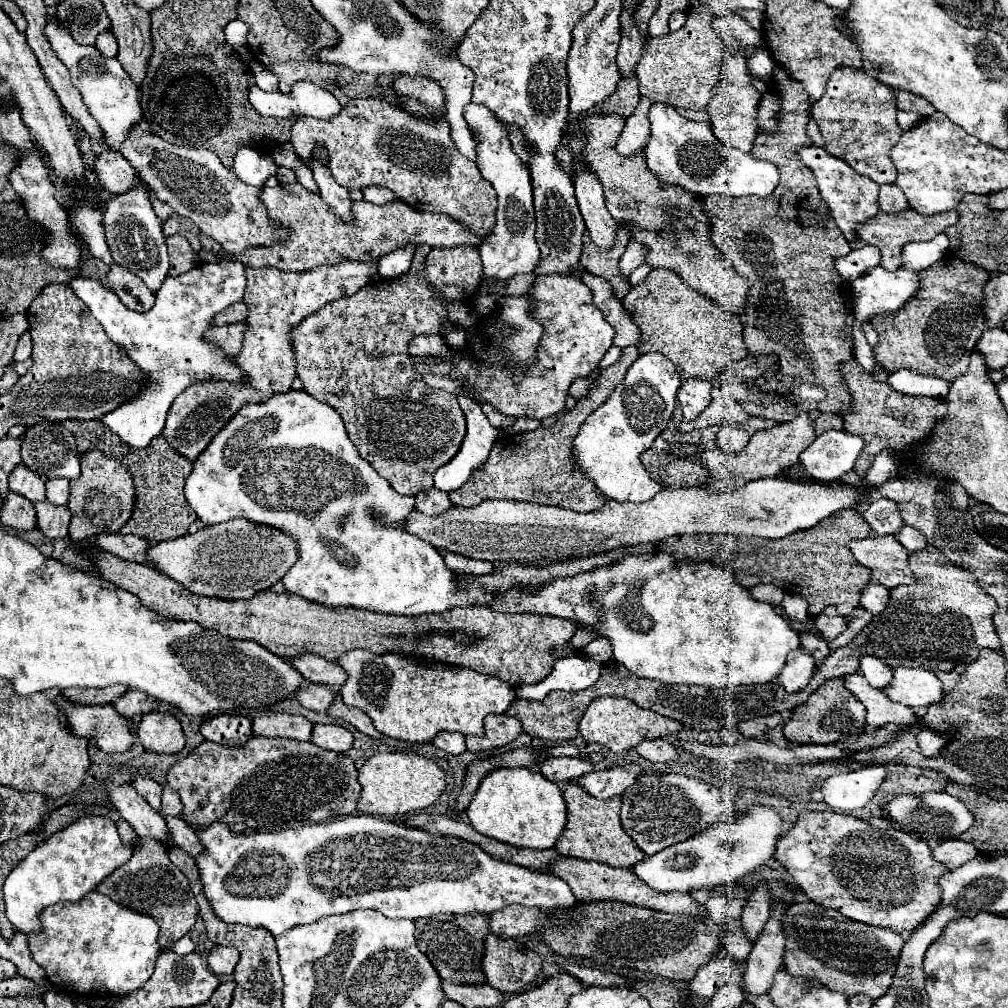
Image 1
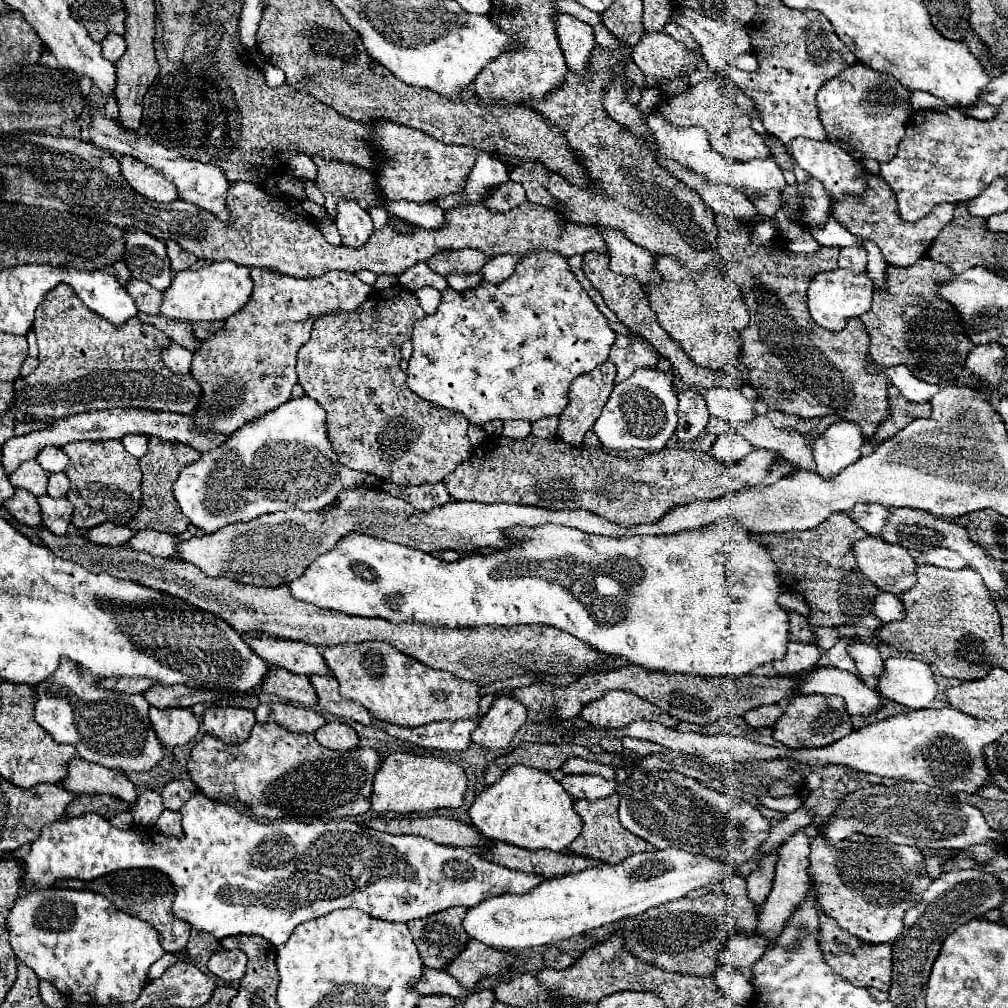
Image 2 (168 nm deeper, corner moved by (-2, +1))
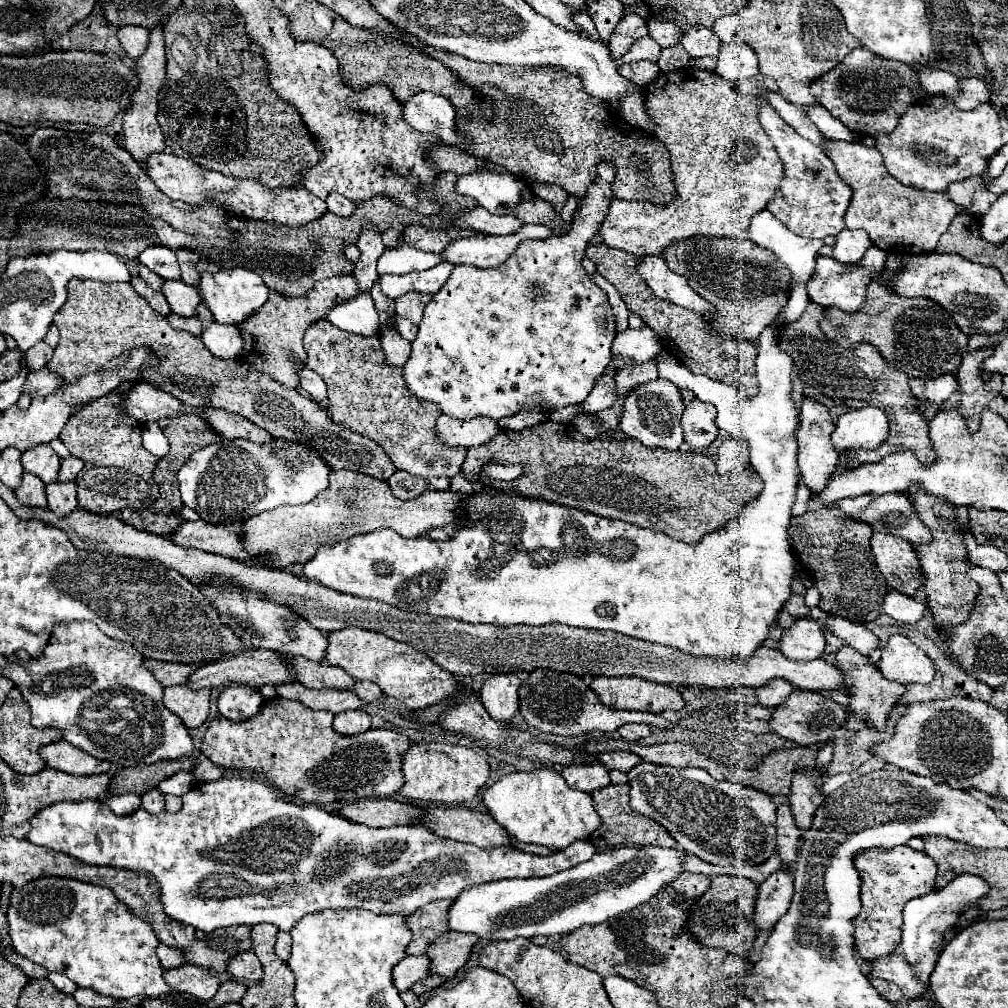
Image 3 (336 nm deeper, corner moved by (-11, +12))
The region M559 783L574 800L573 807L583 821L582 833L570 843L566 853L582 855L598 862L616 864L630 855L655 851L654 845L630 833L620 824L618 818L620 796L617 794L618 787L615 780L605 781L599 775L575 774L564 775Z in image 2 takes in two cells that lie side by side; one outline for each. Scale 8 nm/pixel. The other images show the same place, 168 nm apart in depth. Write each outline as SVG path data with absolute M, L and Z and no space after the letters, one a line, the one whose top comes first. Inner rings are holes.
M592 774L564 775L559 783L572 800L595 801L613 795L618 790L615 780L605 781L599 775Z
M617 792L595 801L574 800L573 807L583 821L583 829L582 833L567 847L566 853L582 855L598 862L616 864L630 855L655 851L654 845L622 827L618 818L619 801L620 796Z

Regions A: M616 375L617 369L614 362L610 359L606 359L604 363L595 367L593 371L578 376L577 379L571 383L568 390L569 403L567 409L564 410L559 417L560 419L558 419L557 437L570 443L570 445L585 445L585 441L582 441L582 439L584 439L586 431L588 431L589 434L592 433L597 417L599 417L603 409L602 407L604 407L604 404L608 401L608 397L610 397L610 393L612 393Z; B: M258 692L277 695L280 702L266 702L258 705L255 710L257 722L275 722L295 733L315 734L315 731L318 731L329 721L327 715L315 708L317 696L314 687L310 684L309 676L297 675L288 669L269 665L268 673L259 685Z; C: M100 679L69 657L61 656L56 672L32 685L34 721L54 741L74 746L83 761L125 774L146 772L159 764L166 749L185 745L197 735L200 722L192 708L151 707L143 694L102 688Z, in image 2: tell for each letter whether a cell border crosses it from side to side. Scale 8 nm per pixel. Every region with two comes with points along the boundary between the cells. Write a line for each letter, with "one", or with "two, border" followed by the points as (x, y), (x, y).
A: one
B: two, border (280, 701), (289, 701), (314, 708)
C: two, border (150, 706), (148, 708), (148, 715), (153, 731), (166, 748)

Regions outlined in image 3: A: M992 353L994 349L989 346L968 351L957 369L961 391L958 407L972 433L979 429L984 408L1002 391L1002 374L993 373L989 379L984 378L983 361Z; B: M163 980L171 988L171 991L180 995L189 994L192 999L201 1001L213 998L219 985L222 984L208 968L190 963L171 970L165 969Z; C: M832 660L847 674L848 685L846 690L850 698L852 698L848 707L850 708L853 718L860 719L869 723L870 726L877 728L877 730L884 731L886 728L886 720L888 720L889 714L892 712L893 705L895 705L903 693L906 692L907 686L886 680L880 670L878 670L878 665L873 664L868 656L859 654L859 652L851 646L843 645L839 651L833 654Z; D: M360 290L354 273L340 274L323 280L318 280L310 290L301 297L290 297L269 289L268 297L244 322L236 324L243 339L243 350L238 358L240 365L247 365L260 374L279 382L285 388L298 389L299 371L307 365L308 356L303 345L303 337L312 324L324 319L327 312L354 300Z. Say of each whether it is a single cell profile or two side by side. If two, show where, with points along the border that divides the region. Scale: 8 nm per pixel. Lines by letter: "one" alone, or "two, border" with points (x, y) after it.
A: one
B: one
C: one
D: one

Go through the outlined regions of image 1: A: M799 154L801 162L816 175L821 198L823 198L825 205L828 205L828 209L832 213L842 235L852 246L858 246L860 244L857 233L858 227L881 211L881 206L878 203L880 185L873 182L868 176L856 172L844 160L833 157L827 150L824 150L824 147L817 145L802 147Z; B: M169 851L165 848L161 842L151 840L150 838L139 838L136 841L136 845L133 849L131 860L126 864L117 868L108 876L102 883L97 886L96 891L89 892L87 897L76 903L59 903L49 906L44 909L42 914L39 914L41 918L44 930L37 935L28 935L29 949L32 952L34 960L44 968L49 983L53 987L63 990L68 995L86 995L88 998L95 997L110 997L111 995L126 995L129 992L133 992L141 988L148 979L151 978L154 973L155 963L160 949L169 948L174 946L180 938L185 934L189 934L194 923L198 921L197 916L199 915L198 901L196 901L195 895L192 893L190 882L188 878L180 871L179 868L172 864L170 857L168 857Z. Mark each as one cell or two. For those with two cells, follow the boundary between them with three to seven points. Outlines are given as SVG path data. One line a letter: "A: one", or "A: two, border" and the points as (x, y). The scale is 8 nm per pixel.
A: one
B: two, border (96, 891), (132, 910), (149, 915), (158, 927), (157, 943), (161, 948)

